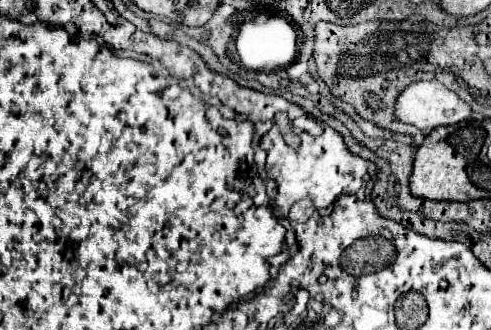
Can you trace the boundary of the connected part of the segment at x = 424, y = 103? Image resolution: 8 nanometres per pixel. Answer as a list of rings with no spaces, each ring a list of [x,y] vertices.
[[[417,81],[411,83],[399,97],[397,97],[397,105],[395,105],[395,115],[403,121],[403,123],[411,123],[417,125],[421,131],[429,131],[435,129],[439,125],[455,125],[459,121],[469,119],[471,115],[471,107],[451,89],[447,89],[443,83],[439,81]]]

